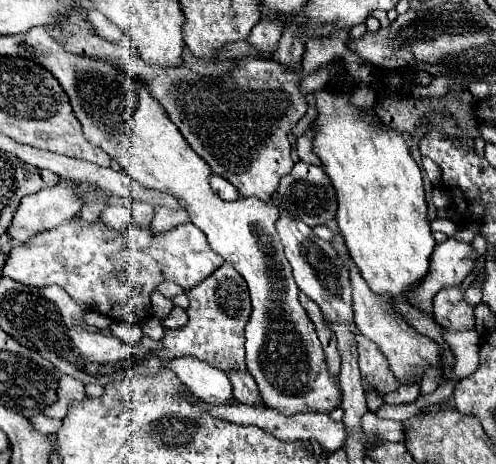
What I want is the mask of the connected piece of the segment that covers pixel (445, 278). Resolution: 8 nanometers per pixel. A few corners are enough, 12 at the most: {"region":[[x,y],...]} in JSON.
{"region":[[455,238],[435,246],[431,274],[413,306],[433,310],[435,294],[475,270],[479,254]]}

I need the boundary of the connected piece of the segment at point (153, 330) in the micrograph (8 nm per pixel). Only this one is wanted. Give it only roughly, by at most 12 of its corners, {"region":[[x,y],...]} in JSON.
{"region":[[147,318],[141,324],[143,334],[151,340],[163,338],[163,324],[159,318]]}

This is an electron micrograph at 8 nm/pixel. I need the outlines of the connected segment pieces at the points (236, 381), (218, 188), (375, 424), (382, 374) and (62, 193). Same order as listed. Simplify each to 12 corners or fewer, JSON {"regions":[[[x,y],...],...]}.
{"regions":[[[241,370],[227,374],[235,398],[249,406],[263,406],[253,376]],[[217,174],[211,176],[211,188],[221,200],[239,198],[237,190]],[[367,412],[361,422],[365,448],[405,442],[405,424]],[[359,334],[361,376],[387,382],[401,384],[391,374],[381,350]],[[65,184],[25,196],[7,236],[11,246],[73,218],[83,200]]]}

